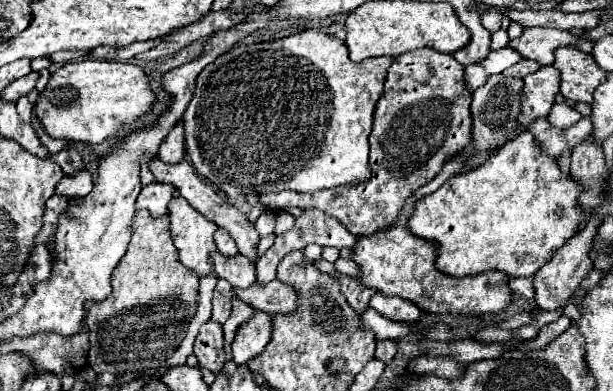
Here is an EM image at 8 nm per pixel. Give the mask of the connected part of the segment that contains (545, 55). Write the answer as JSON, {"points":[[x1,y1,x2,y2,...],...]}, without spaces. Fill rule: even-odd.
{"points":[[524,28,520,38,510,40,510,48,514,48,522,58,534,60,540,66,552,64,552,52,558,46,572,44,576,36,568,30,554,30,554,28]]}

